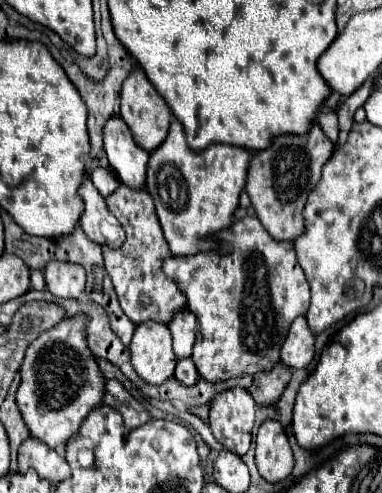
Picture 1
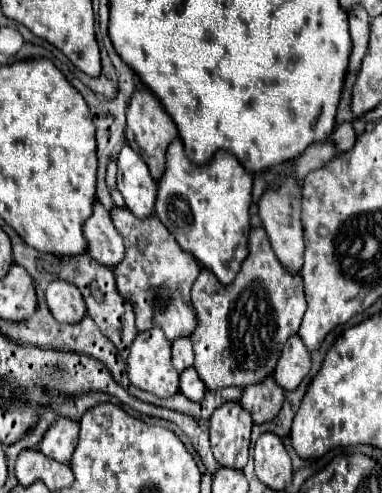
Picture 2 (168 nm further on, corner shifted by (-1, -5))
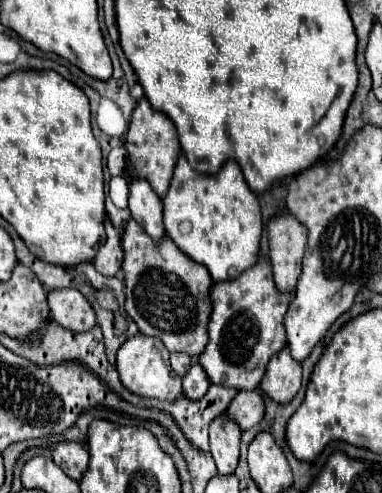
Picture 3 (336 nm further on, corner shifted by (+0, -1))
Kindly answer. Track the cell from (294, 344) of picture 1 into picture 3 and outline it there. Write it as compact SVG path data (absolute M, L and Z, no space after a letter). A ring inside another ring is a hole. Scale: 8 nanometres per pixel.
M286 346L280 354L272 356L266 368L266 374L260 382L260 390L274 398L276 402L290 402L300 390L302 382L302 364L292 358L290 348Z

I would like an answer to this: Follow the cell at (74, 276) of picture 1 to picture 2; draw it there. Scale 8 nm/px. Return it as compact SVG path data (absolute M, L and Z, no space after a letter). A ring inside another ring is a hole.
M53 280L45 292L45 300L49 312L57 318L57 322L73 324L87 316L85 300L81 298L79 288L65 280Z

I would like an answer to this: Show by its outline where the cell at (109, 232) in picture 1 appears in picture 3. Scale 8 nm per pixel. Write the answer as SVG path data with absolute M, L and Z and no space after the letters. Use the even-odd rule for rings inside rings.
M108 218L104 220L104 230L106 230L106 242L100 246L100 250L94 258L94 266L104 276L116 276L120 272L120 266L124 260L122 246L120 246L120 234Z

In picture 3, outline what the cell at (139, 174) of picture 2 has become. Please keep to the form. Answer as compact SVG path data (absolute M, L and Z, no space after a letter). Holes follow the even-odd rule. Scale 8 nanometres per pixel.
M132 178L128 182L128 208L132 212L132 218L152 236L162 238L164 236L164 224L162 224L162 200L160 196L148 186L146 178Z

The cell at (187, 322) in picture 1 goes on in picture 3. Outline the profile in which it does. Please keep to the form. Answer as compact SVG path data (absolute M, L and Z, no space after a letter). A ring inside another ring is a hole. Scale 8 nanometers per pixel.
M174 352L170 354L170 364L172 364L172 370L178 374L178 376L184 376L190 368L190 356L184 354L184 352Z

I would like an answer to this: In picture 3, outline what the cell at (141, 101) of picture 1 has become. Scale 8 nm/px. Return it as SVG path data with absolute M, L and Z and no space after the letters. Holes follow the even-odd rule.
M142 98L142 100L138 100L138 104L132 112L124 146L128 150L128 164L130 164L128 176L146 178L150 182L150 186L154 188L154 192L160 194L160 198L162 198L168 190L172 170L174 170L176 158L180 154L180 142L178 142L178 132L176 132L174 122L164 112L154 110L146 98Z

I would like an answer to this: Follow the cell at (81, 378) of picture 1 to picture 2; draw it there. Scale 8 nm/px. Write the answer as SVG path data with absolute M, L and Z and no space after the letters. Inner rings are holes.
M61 418L43 436L41 452L57 462L69 464L73 450L77 446L77 434L79 434L79 426L69 418Z

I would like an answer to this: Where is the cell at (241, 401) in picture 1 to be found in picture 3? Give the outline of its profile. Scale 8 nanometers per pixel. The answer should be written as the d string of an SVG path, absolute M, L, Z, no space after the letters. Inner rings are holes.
M220 414L210 424L210 452L218 466L218 474L232 474L238 466L242 430L238 422Z

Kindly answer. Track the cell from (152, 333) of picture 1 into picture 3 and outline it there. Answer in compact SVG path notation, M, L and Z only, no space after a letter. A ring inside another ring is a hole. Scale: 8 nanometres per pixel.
M138 332L136 336L128 338L128 342L124 342L124 346L120 346L120 350L118 350L116 368L118 368L120 380L124 382L124 386L130 392L140 394L140 396L158 398L158 400L178 398L182 394L182 378L172 372L168 356L170 356L170 352L164 348L160 338L152 338L152 336Z

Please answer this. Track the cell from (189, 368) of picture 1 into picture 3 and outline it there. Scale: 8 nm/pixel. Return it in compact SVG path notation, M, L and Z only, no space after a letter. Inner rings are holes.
M192 360L192 366L188 374L182 378L182 382L184 382L184 396L192 400L200 400L210 386L208 376L204 374L204 368L196 360Z

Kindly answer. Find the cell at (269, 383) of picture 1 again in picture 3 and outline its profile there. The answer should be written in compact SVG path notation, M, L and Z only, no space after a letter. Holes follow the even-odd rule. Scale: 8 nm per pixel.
M260 388L240 390L226 410L226 414L234 418L242 430L256 426L264 418L264 412L266 412L264 394Z

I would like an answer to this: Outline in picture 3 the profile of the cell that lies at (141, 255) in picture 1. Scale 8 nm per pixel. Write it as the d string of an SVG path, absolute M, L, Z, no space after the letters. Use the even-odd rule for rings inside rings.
M132 218L124 224L122 250L126 314L138 324L142 334L160 338L170 352L198 356L206 342L208 314L212 310L208 302L208 286L212 286L208 268L192 262L168 236L154 242Z

